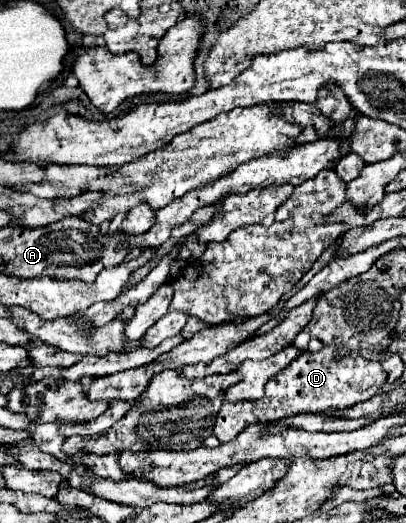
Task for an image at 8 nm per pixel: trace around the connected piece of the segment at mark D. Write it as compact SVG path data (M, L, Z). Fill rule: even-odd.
M323 347L321 351L305 351L301 353L291 365L279 371L275 377L269 379L265 387L265 397L259 401L241 401L241 403L227 403L223 401L221 411L215 421L215 437L221 443L233 441L247 425L261 421L279 421L299 413L327 413L329 409L347 409L359 401L365 401L379 393L381 385L387 381L387 373L383 371L379 361L365 361L365 359L333 359L335 347Z

